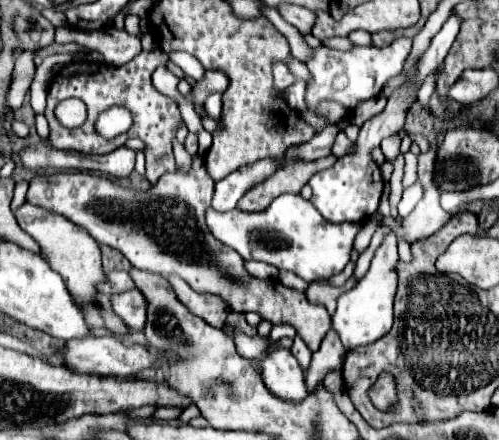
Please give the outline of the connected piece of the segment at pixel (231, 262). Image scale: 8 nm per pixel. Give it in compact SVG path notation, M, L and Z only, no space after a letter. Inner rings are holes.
M197 154L193 156L193 164L189 172L177 170L171 174L163 174L159 182L155 186L149 186L147 190L127 188L121 182L109 180L105 176L93 176L85 172L67 172L67 174L57 174L57 176L35 176L29 184L25 200L33 206L61 214L77 226L87 228L87 232L99 244L117 248L139 270L149 270L161 276L175 274L183 278L193 290L221 296L235 312L259 312L261 318L267 318L273 324L281 324L281 322L291 324L297 330L297 334L305 340L305 344L315 352L321 346L323 336L331 328L331 318L329 318L327 308L323 308L321 304L311 304L303 290L299 292L299 290L287 288L279 280L259 280L251 276L245 270L245 260L235 250L227 248L225 244L219 244L219 240L211 236L211 230L205 224L205 210L211 204L213 186L215 182L205 170L203 158Z

